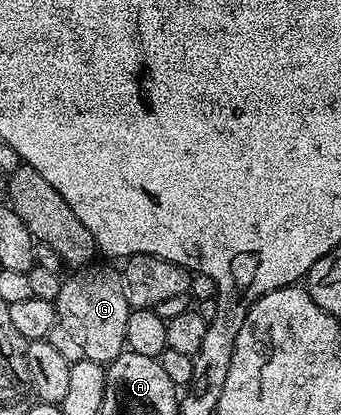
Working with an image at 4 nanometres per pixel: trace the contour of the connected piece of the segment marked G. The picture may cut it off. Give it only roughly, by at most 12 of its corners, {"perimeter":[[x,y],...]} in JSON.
{"perimeter":[[116,267],[67,276],[57,324],[84,358],[107,365],[126,349],[132,310]]}

